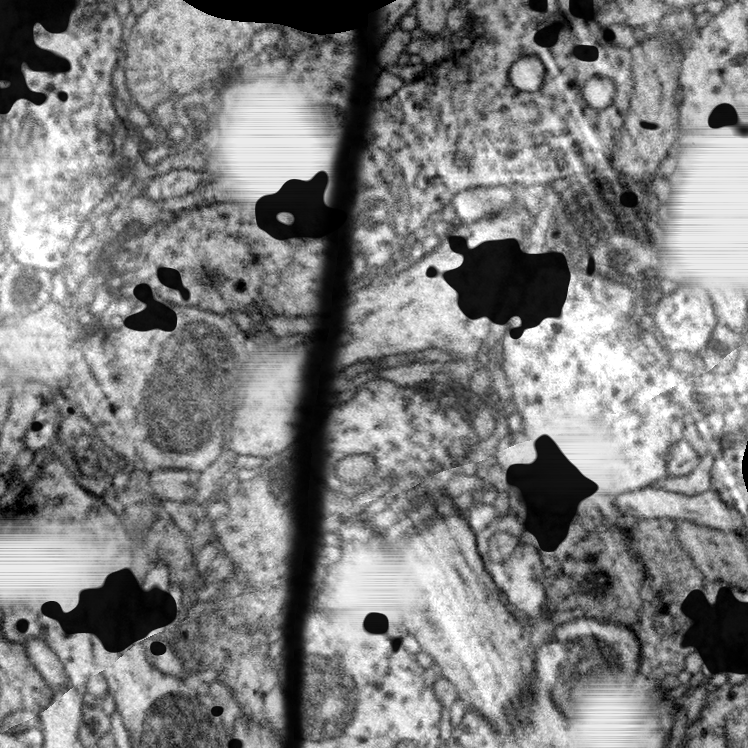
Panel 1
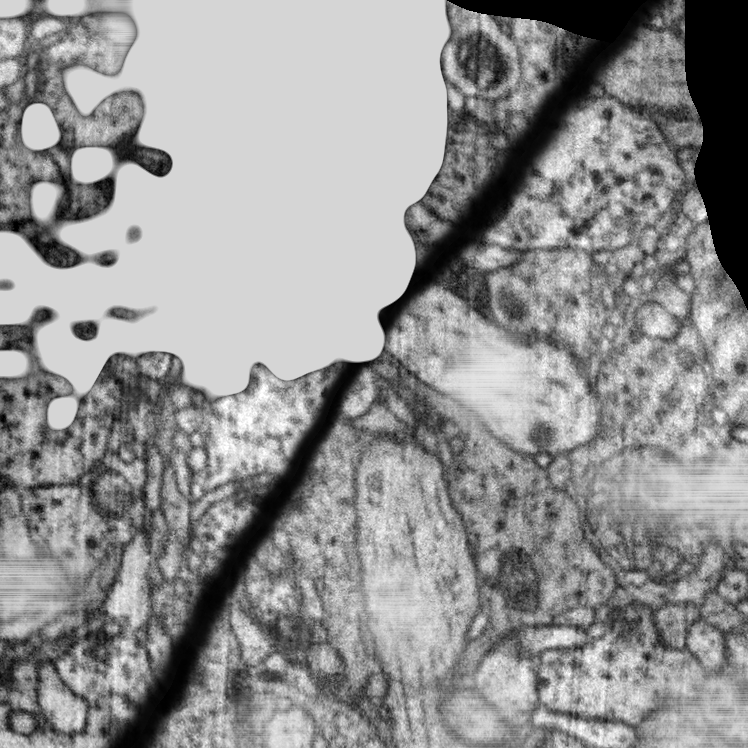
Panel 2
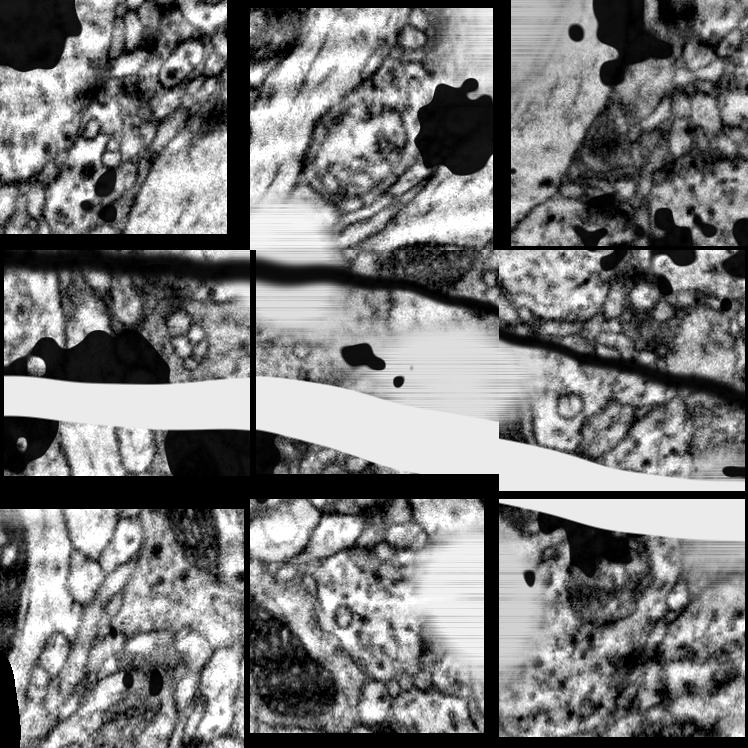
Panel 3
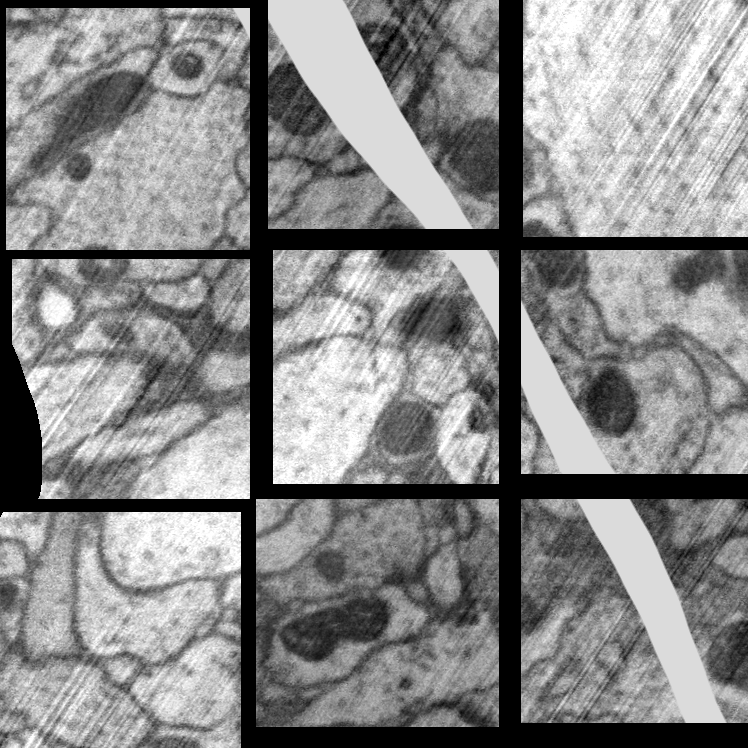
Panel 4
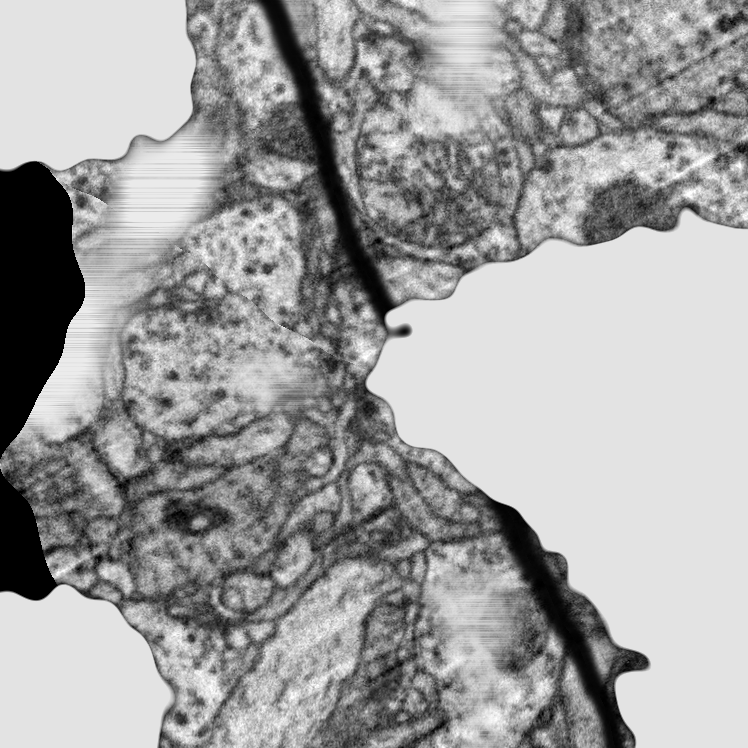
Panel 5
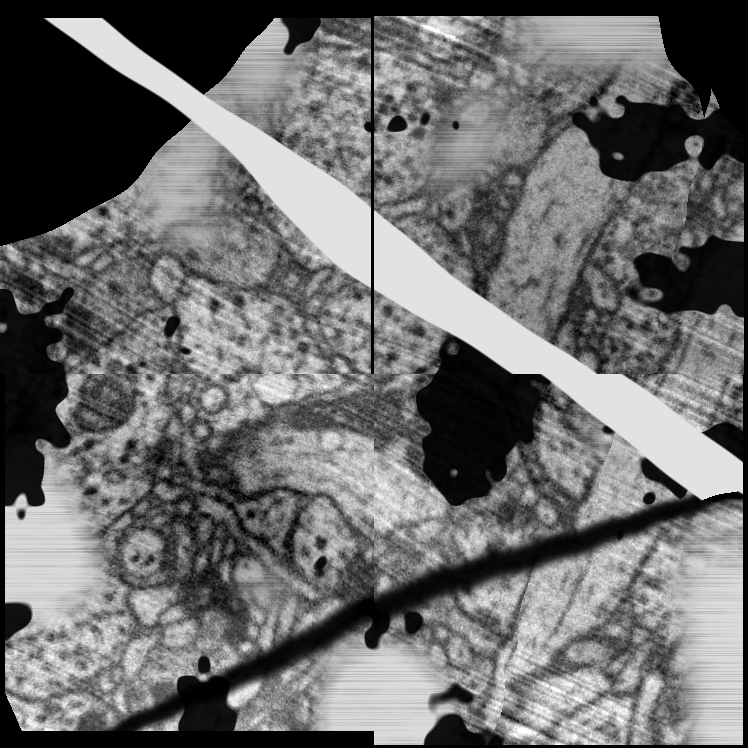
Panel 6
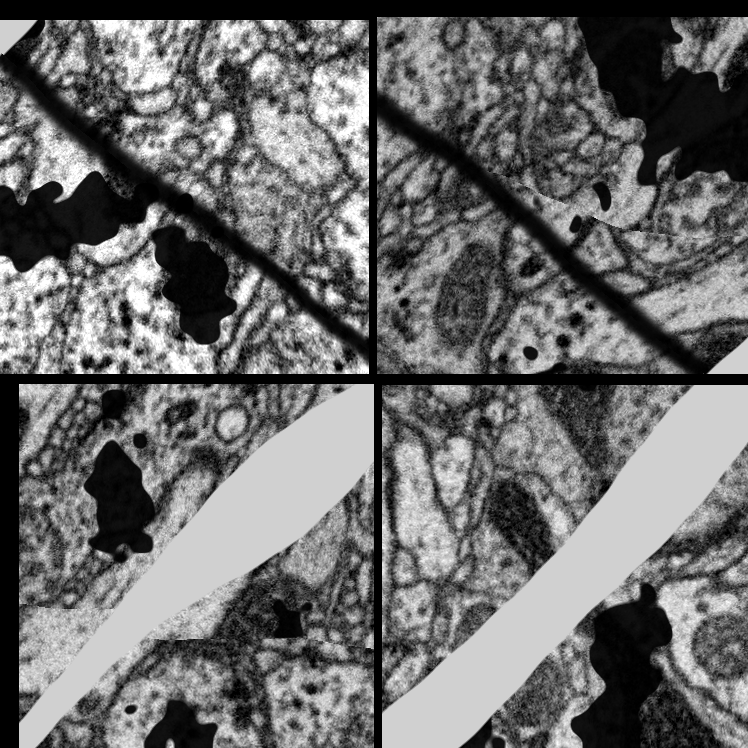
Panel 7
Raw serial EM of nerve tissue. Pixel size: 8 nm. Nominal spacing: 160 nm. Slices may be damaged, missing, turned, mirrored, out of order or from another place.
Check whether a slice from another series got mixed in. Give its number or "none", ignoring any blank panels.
4

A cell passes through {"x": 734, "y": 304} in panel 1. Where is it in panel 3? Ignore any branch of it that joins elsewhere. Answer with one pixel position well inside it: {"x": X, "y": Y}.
{"x": 704, "y": 113}

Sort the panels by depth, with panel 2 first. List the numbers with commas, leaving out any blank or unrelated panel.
2, 5, 1, 7, 3, 6

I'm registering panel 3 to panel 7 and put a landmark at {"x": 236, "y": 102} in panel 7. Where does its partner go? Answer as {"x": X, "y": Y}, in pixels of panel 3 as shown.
{"x": 661, "y": 357}

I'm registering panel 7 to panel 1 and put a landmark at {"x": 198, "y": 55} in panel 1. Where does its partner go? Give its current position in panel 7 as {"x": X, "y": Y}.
{"x": 530, "y": 25}

